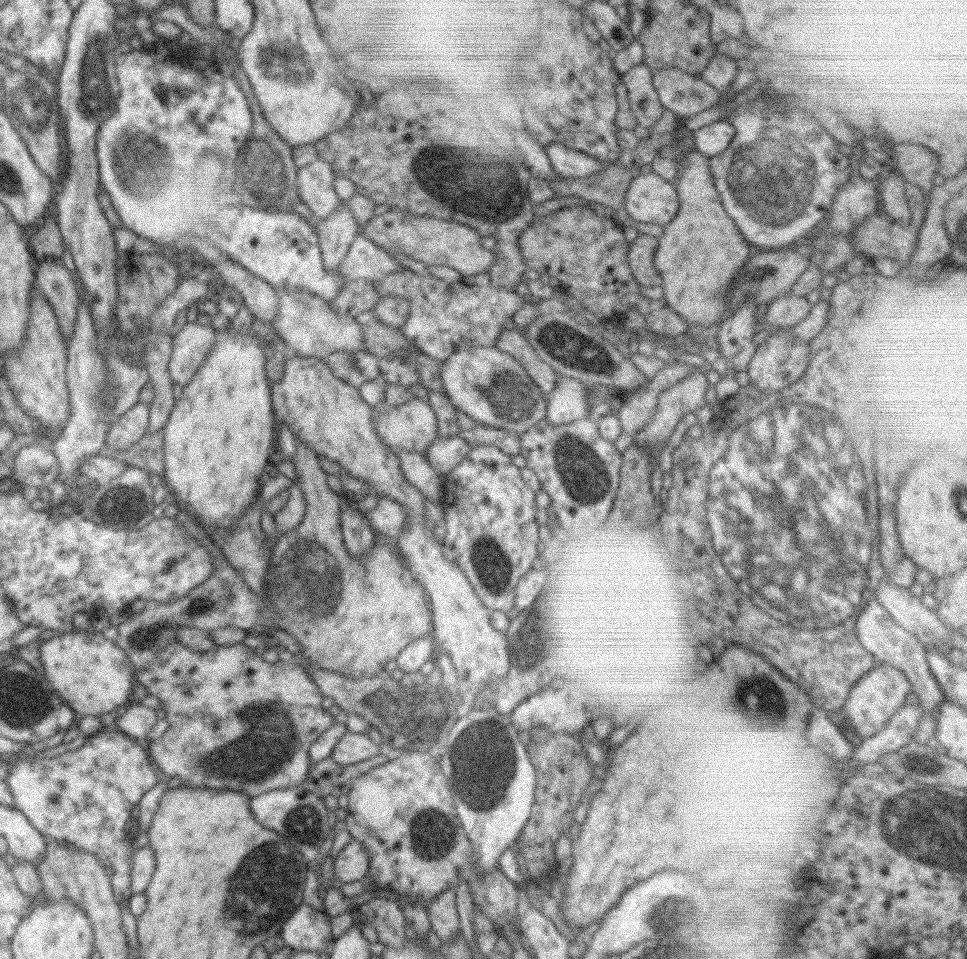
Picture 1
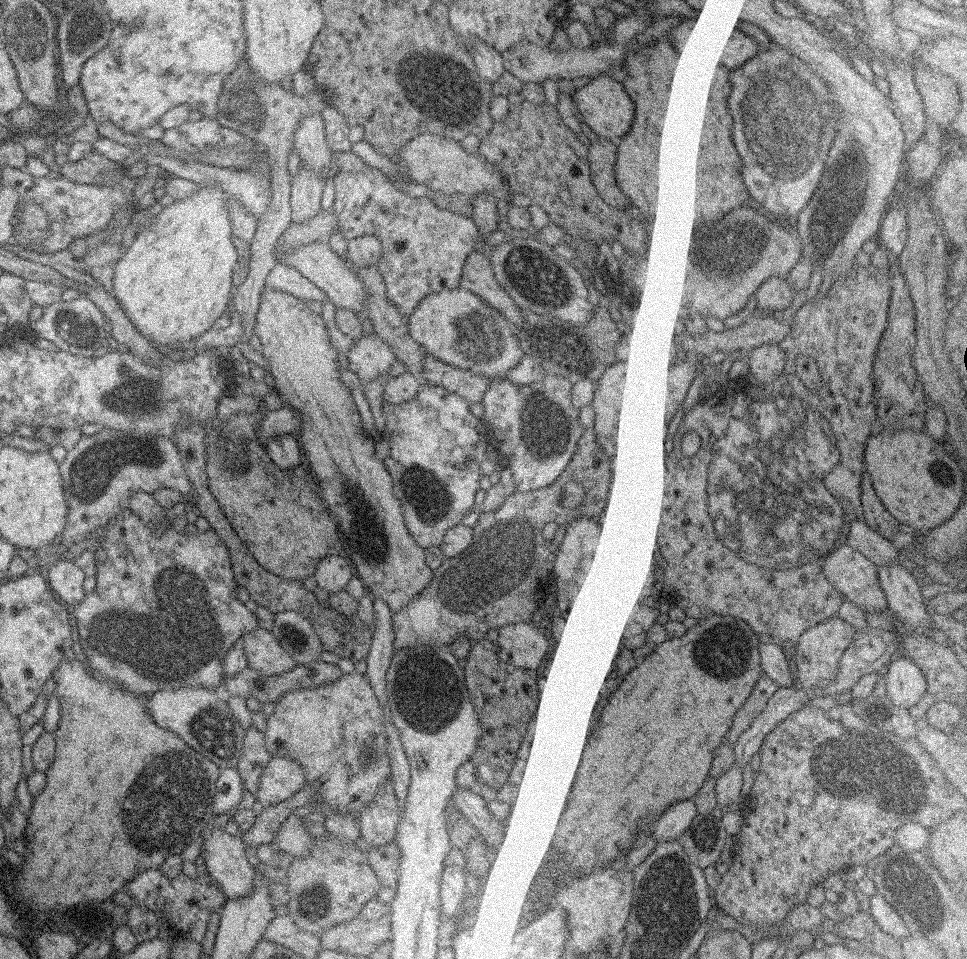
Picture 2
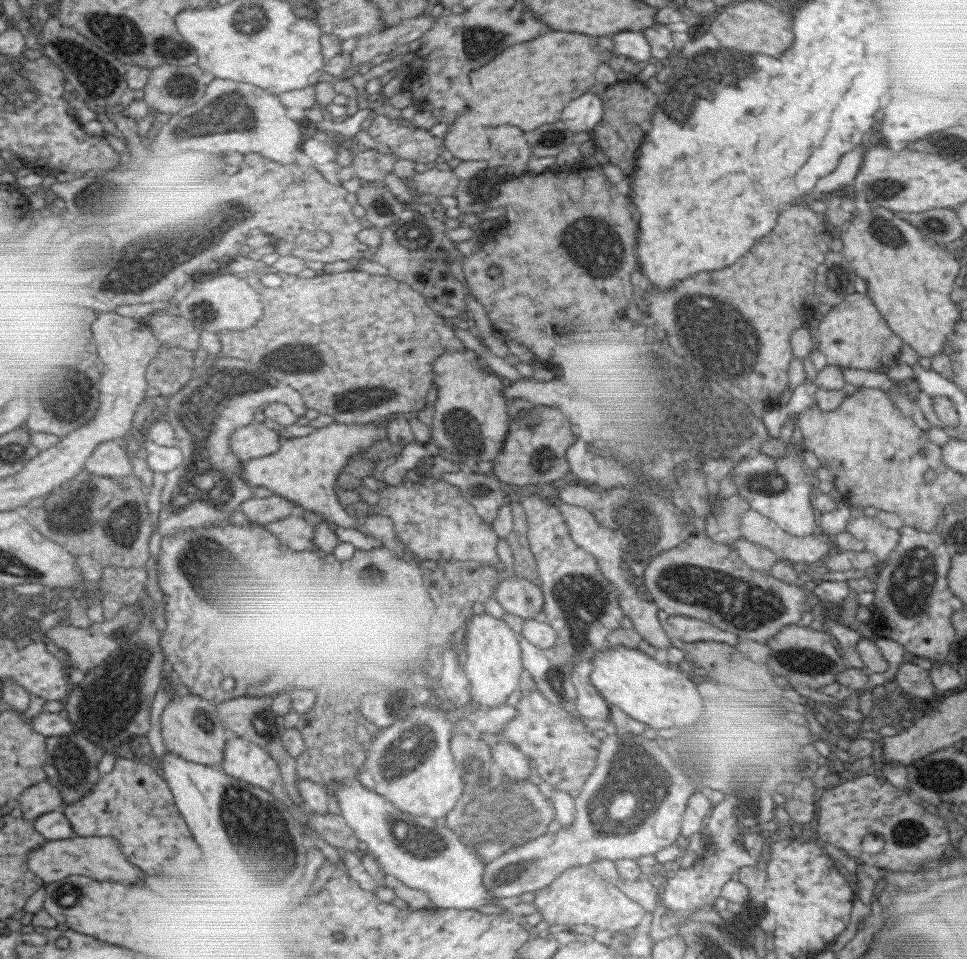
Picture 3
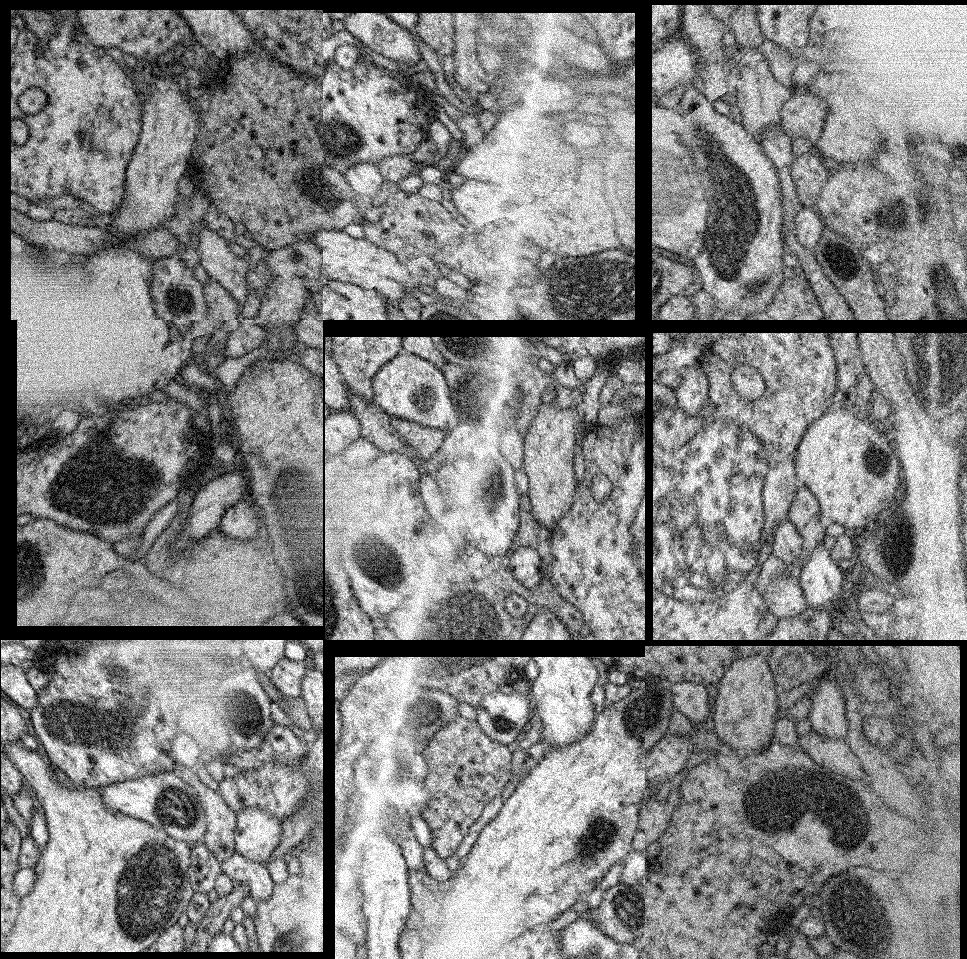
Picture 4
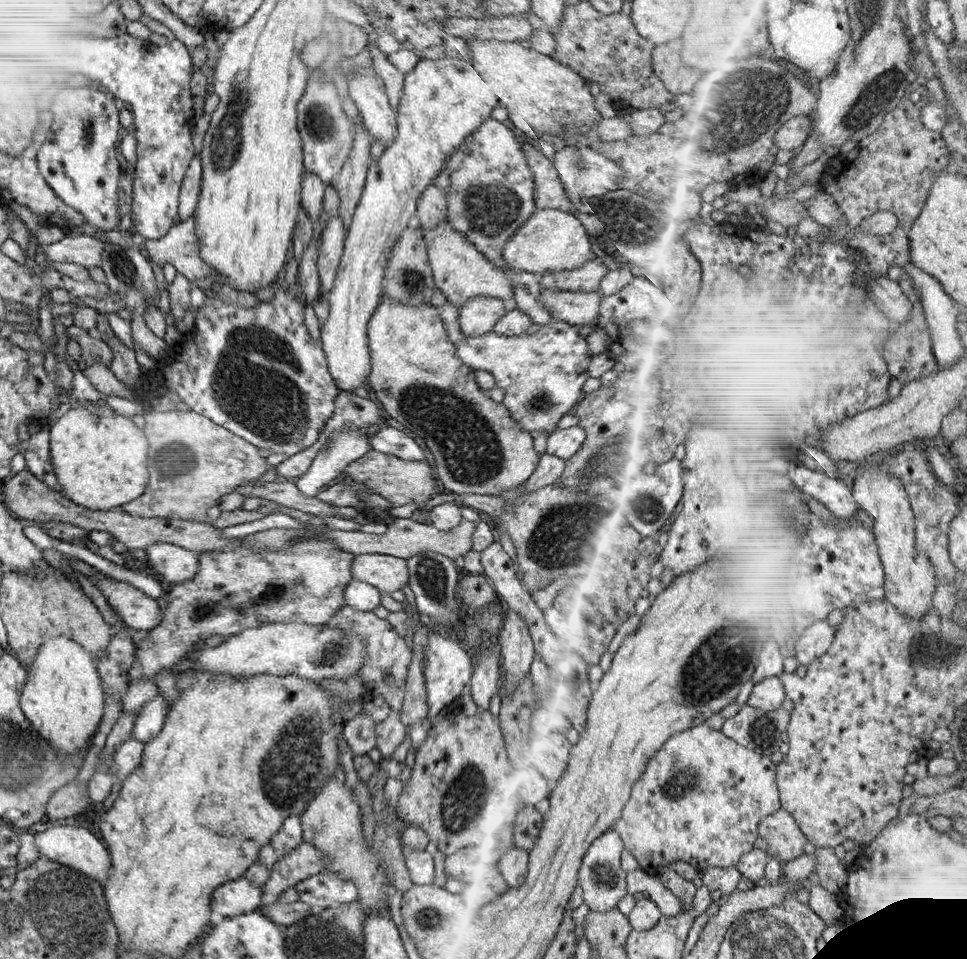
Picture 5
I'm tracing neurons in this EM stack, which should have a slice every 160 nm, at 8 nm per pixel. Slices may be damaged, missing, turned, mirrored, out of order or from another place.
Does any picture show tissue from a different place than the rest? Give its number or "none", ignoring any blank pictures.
3

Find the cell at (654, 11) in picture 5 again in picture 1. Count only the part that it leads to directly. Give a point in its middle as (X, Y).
(652, 200)

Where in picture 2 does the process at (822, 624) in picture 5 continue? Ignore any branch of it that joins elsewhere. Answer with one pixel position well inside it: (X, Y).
(728, 788)

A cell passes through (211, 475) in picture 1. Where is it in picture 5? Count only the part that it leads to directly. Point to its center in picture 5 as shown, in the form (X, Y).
(251, 178)

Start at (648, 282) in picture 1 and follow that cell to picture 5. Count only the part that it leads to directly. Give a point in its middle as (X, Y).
(681, 79)

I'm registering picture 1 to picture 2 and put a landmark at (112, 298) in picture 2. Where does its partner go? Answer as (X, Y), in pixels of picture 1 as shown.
(163, 455)

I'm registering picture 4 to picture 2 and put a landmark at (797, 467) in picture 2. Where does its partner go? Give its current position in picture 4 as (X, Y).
(731, 486)

